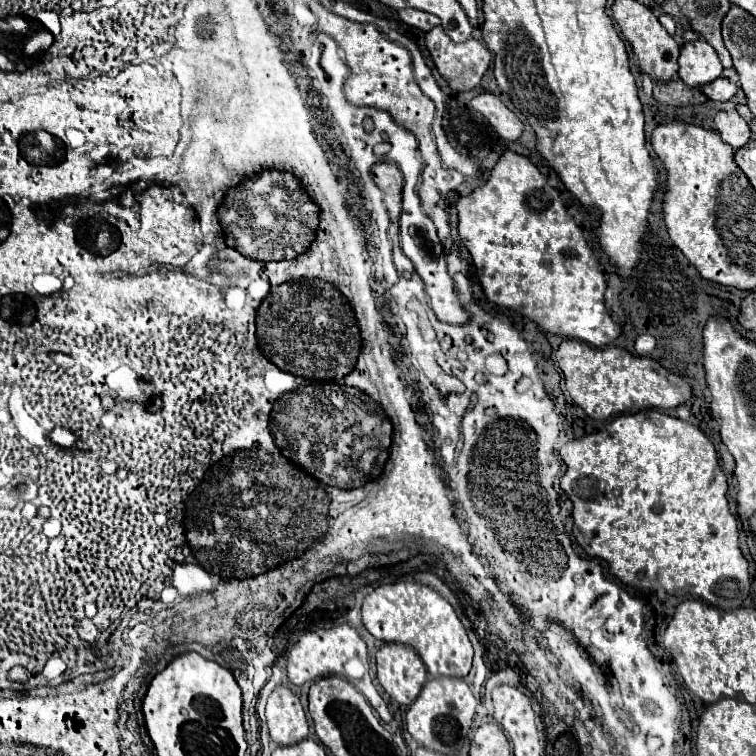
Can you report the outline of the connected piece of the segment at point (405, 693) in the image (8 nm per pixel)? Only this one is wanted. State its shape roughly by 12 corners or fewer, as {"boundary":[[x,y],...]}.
{"boundary":[[402,643],[376,653],[378,681],[410,705],[424,681],[418,653]]}

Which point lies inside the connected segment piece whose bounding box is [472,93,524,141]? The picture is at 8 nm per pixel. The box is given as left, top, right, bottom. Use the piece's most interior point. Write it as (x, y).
(508, 126)

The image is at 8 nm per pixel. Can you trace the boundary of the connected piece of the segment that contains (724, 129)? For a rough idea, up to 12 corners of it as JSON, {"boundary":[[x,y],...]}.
{"boundary":[[736,109],[714,117],[722,141],[734,149],[750,141],[750,127]]}

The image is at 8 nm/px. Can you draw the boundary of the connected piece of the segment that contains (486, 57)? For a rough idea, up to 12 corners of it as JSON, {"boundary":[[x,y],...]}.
{"boundary":[[442,27],[426,47],[454,91],[480,85],[490,51],[476,39],[454,43]]}

